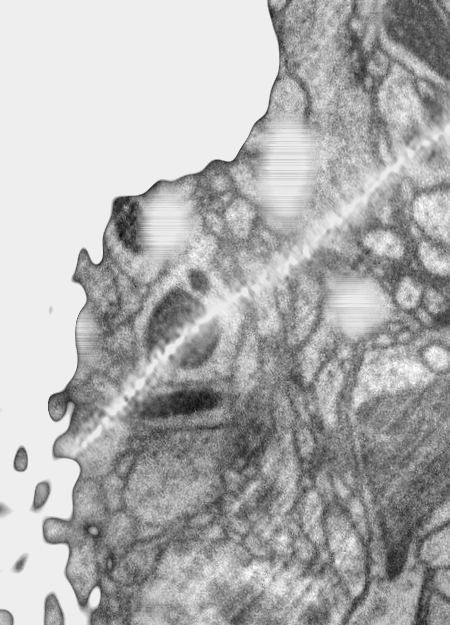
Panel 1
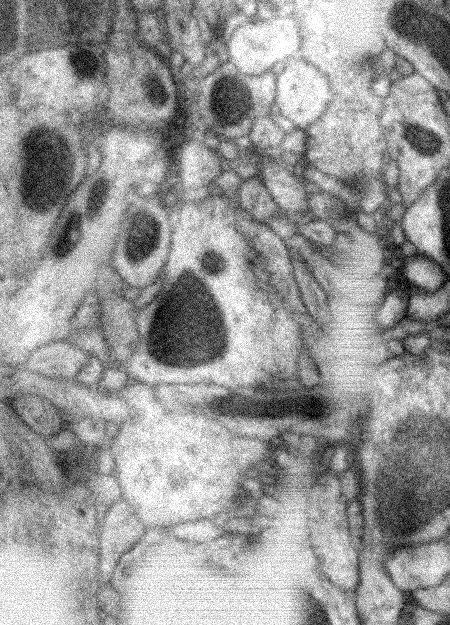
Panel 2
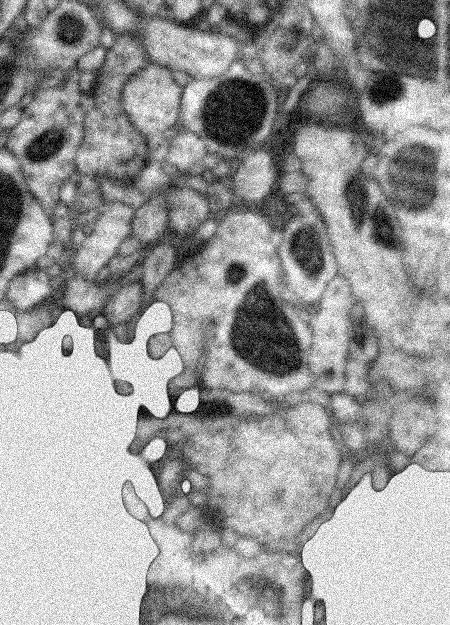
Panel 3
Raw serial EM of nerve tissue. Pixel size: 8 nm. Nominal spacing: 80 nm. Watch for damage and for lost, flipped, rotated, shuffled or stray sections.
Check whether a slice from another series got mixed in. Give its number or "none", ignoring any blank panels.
none

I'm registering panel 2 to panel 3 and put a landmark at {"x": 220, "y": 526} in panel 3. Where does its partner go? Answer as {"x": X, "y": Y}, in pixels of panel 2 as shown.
{"x": 238, "y": 512}

